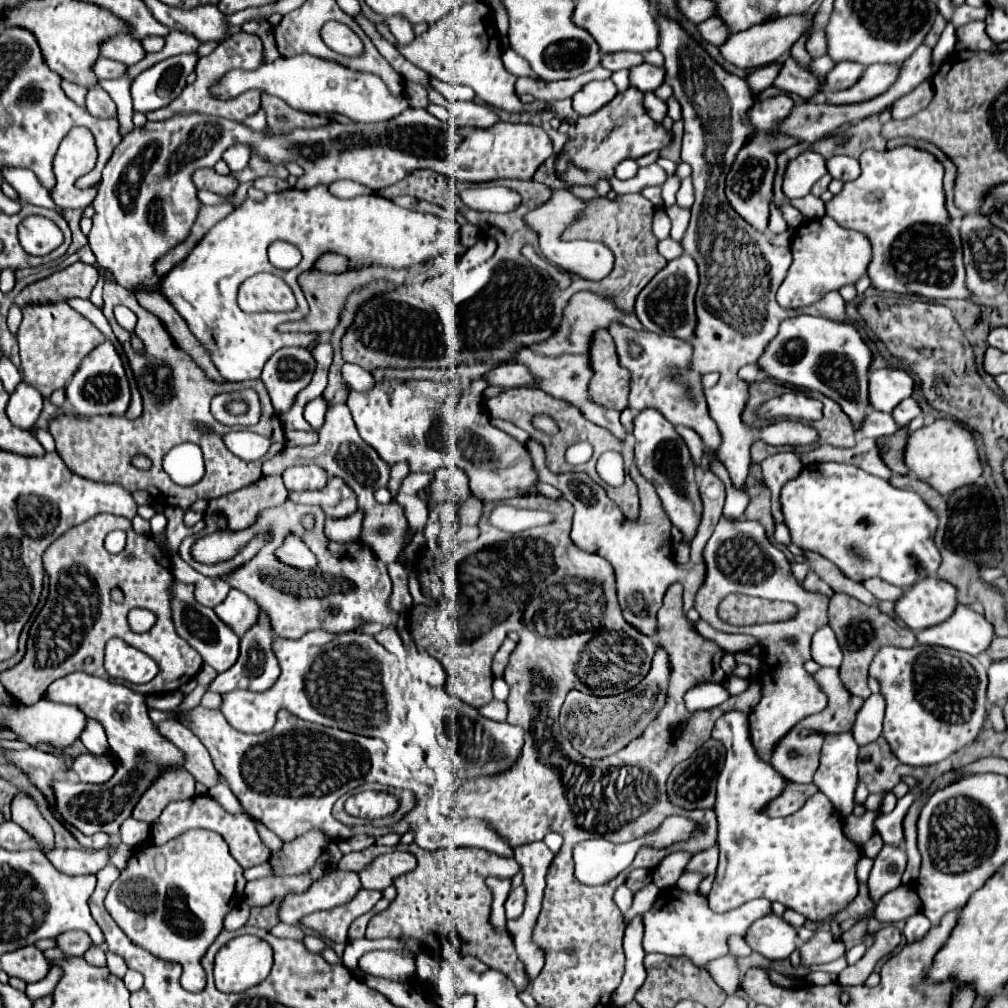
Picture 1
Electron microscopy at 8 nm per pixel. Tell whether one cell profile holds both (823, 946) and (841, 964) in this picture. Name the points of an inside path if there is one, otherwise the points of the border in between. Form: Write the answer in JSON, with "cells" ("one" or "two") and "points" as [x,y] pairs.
{"cells":"two","points":[[808,969],[811,966],[824,965],[825,963],[833,962],[845,956]]}

